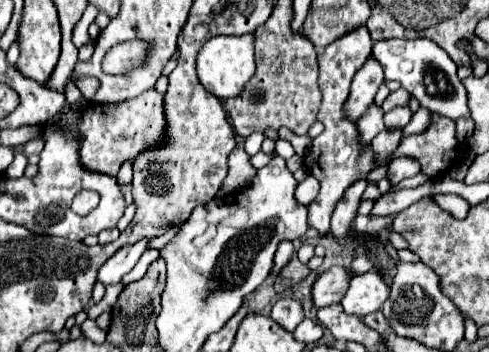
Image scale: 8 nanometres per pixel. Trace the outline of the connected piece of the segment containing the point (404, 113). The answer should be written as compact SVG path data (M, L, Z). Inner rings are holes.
M394 107L384 115L384 123L388 127L404 127L412 117L412 111L408 107Z

